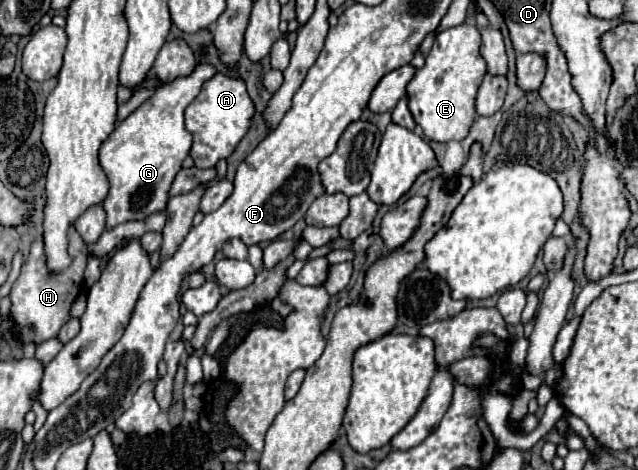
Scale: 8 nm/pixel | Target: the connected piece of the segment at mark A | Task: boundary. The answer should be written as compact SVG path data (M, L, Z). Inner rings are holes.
M218 72L214 78L204 82L198 98L186 108L186 128L194 136L190 156L194 158L196 168L212 168L220 158L228 158L248 132L252 116L254 102L240 76L226 76Z

